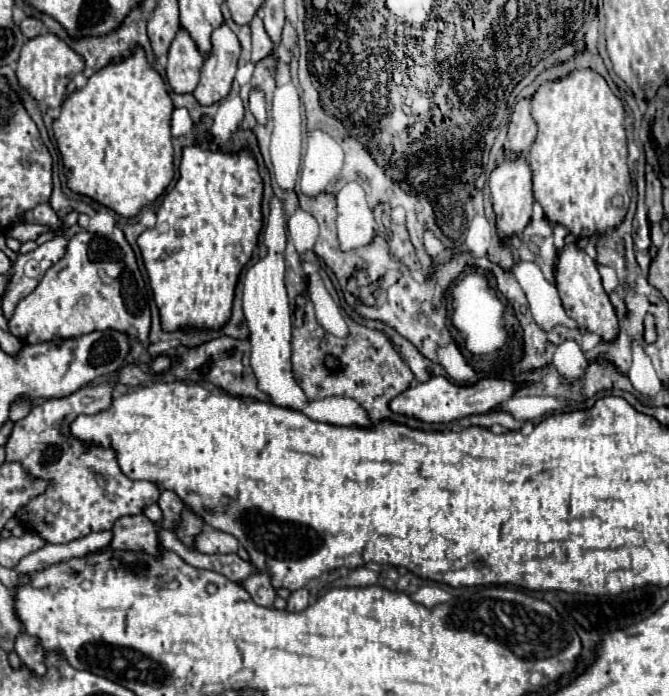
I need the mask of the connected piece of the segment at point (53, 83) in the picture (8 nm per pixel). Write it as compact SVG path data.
M40 35L24 43L20 51L20 59L16 65L18 83L28 91L28 95L44 107L60 107L66 95L66 85L74 79L76 73L82 73L84 59L76 55L66 43L56 39L54 35Z

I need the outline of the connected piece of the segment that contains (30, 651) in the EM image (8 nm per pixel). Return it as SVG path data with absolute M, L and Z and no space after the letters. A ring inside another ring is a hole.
M20 633L14 643L14 651L18 653L20 661L36 673L44 673L44 647L40 641L28 633Z

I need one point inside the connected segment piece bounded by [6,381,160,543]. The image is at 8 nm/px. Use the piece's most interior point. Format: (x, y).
(86, 493)

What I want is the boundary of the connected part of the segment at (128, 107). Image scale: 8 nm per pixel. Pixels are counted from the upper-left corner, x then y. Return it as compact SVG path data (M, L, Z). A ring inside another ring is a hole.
M138 47L134 51L134 55L130 55L126 61L122 63L116 63L116 65L108 65L104 67L102 71L98 71L96 75L92 75L88 79L88 85L84 89L78 89L74 93L70 93L60 109L60 117L54 121L54 137L56 137L56 143L58 143L58 151L62 155L62 163L64 163L64 171L66 171L66 179L68 179L68 189L72 189L74 193L78 195L84 195L84 197L90 197L92 201L112 209L114 213L118 213L120 217L134 217L136 213L140 213L142 207L154 203L162 193L164 189L170 185L170 181L174 179L174 161L172 161L172 137L170 137L170 117L172 117L172 111L174 111L174 105L172 105L172 99L166 91L166 83L164 79L148 65L146 61L146 55L144 51Z

